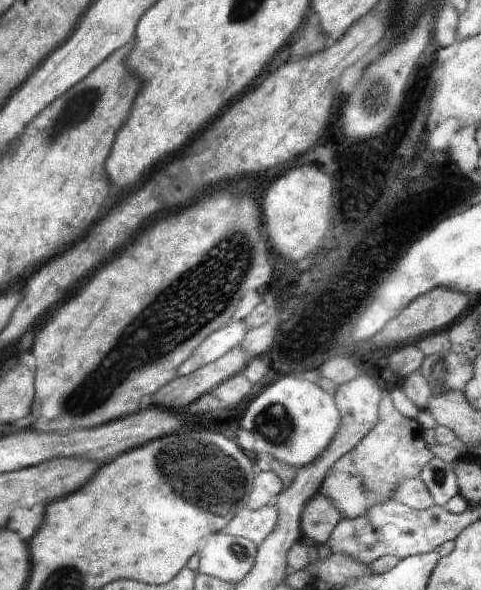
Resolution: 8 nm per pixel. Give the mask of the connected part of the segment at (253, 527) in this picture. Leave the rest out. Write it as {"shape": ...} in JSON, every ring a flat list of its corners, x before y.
{"shape":[[264,506,261,509,243,509,219,533,251,540,255,545,261,545,267,535,277,525,277,507]]}

